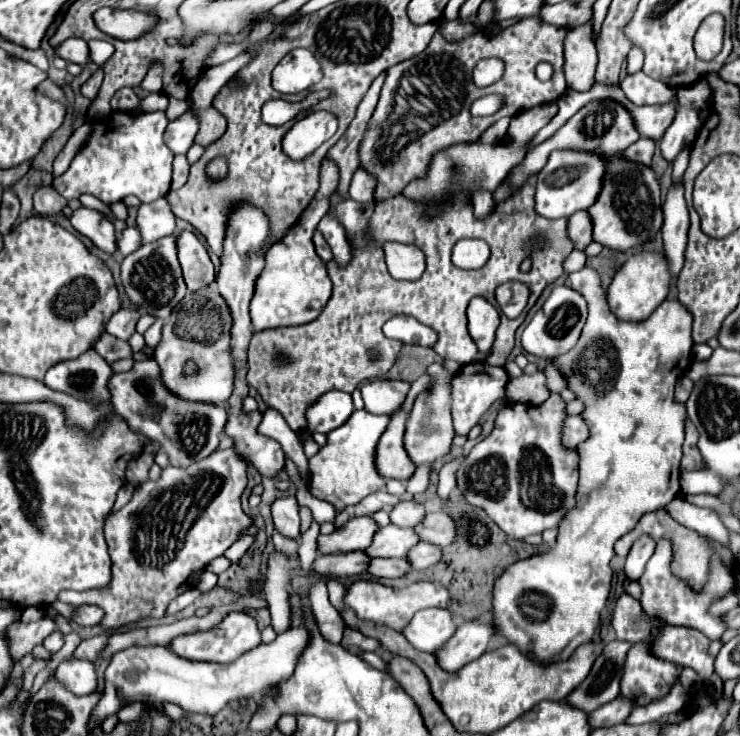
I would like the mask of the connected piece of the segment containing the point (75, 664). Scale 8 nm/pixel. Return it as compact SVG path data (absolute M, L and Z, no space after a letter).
M68 656L60 662L60 668L56 670L58 680L70 688L74 694L92 694L98 686L94 664L90 660L78 660L74 656Z

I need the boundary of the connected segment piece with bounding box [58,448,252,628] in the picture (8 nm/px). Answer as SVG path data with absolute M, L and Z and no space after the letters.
M228 448L228 450L214 452L212 456L208 456L206 460L200 460L198 464L190 466L188 470L168 466L166 470L162 470L160 480L156 480L156 482L148 480L148 482L140 484L140 488L134 490L132 500L130 500L120 512L110 514L110 516L106 518L106 526L104 526L104 532L106 532L106 544L108 544L108 554L110 554L110 560L112 560L112 572L116 574L116 582L110 582L108 588L98 588L98 590L86 590L86 592L60 592L58 598L60 598L62 602L66 602L66 604L74 604L74 606L82 606L82 604L94 604L94 606L100 606L100 608L106 612L104 620L100 622L102 628L118 628L118 626L124 626L124 624L130 624L130 622L138 622L138 620L142 620L142 618L162 618L164 612L166 612L168 602L174 600L174 598L176 598L178 594L182 594L184 590L188 590L188 588L192 586L194 578L200 576L200 574L204 572L206 564L208 564L210 560L222 556L224 550L226 550L232 542L236 542L236 540L240 538L238 532L240 532L242 528L246 528L246 526L252 524L252 518L246 516L246 514L242 512L242 508L240 508L240 496L242 496L242 492L244 492L244 488L246 488L246 482L248 482L248 474L246 474L246 472L248 472L248 464L246 464L246 460L240 456L240 452L238 452L236 448Z

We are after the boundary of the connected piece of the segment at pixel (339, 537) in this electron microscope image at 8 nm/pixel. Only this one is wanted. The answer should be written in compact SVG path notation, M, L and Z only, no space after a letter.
M370 516L366 518L354 518L348 520L342 528L336 528L328 536L318 536L318 552L320 554L336 554L336 552L354 552L364 550L366 544L370 544L370 538L378 526Z

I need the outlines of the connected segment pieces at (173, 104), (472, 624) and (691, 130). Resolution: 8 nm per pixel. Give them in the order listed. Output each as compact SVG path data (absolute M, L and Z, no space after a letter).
M168 98L168 108L166 108L166 116L168 120L176 120L182 112L186 112L190 108L188 100L178 100L178 98Z
M476 620L464 622L454 636L434 652L436 662L446 672L456 672L464 664L476 660L486 652L486 644L494 638L494 626L490 622L482 624Z
M706 78L696 80L694 84L688 84L686 88L678 88L676 114L660 142L662 156L668 162L672 162L676 158L676 154L696 138L696 134L700 130L698 112L702 108L708 108L710 102L712 102L712 90L710 90L710 84L706 82Z

